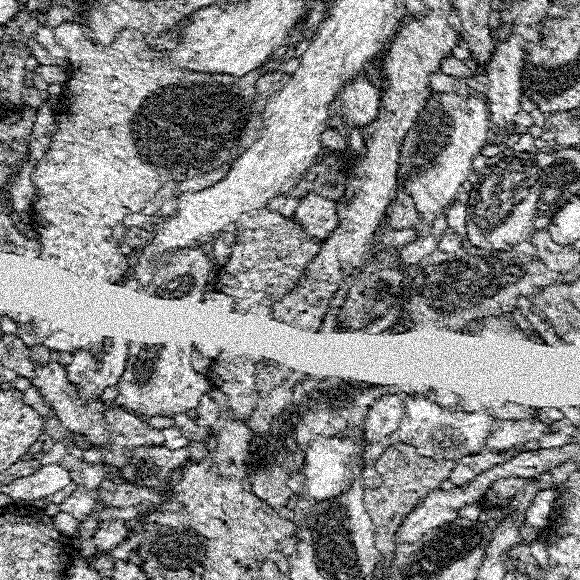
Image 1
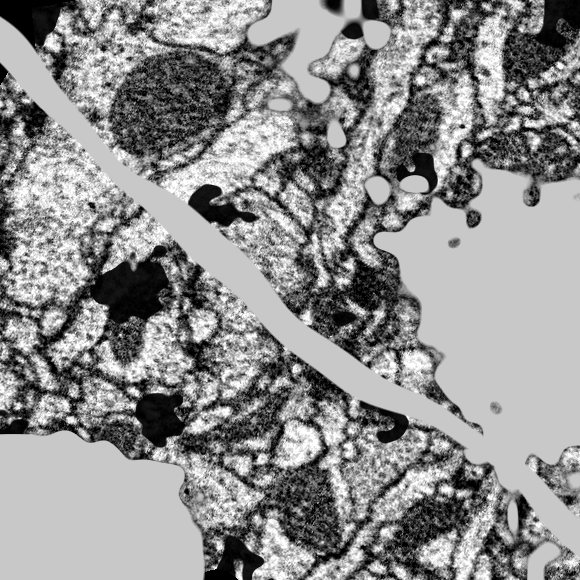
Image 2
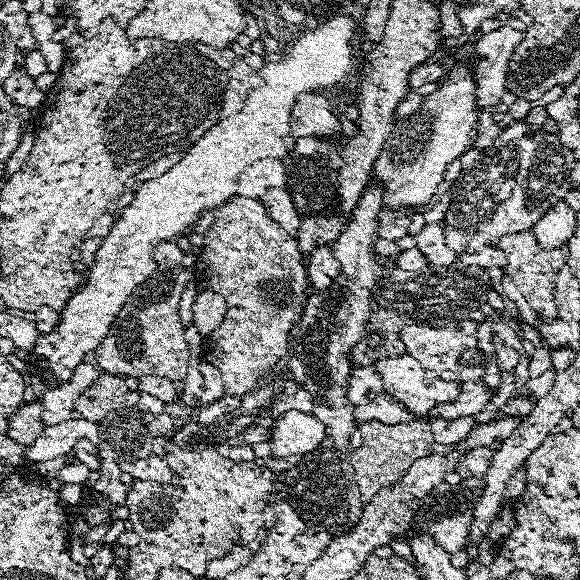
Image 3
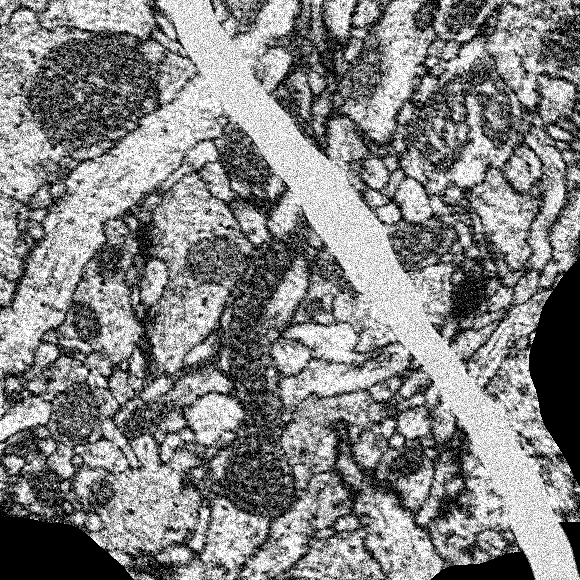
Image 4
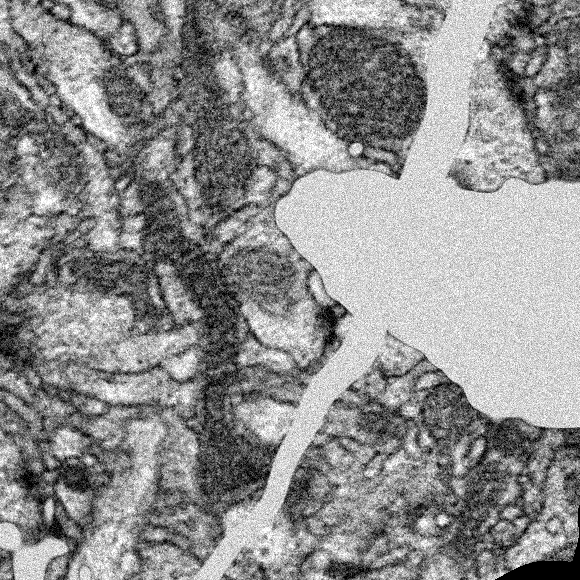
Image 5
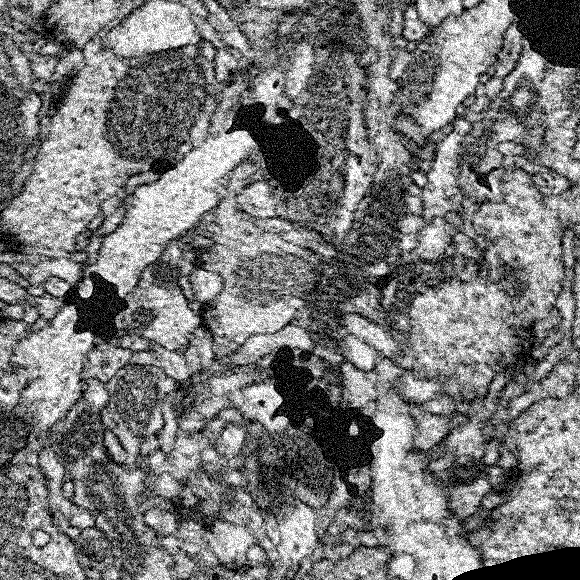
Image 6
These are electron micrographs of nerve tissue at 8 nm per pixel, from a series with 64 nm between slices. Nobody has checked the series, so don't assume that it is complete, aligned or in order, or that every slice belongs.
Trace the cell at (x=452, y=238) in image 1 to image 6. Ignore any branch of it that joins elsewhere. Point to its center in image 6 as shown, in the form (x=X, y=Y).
(x=408, y=243)

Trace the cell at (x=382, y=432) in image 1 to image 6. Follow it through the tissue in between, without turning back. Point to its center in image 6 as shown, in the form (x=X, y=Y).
(x=360, y=354)

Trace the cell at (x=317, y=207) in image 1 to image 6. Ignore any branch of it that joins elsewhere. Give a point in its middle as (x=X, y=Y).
(x=257, y=199)

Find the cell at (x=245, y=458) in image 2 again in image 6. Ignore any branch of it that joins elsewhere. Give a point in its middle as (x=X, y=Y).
(x=233, y=441)

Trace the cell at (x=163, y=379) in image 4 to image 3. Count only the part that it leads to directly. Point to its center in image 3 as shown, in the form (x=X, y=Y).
(x=223, y=406)

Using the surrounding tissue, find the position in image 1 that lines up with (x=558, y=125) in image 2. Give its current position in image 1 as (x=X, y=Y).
(x=566, y=144)

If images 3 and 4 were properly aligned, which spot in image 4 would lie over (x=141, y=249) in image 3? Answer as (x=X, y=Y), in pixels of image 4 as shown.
(x=88, y=220)

